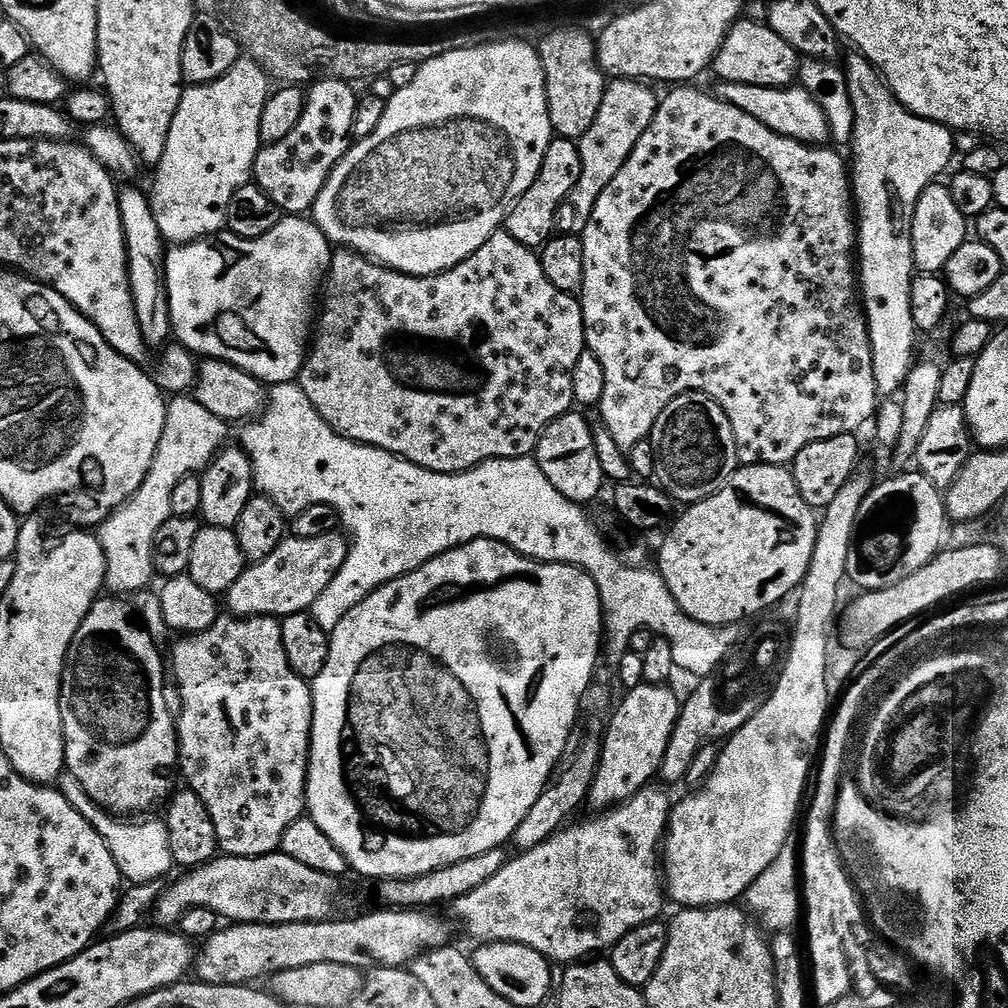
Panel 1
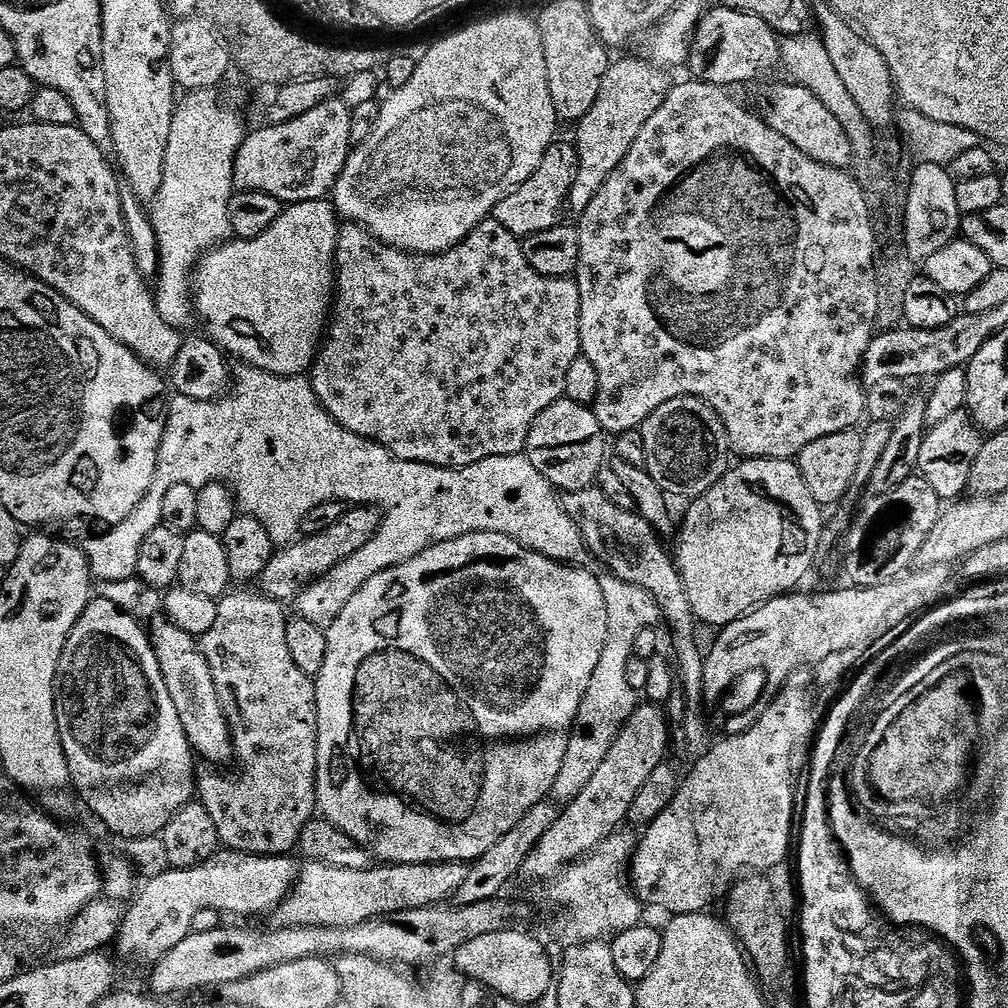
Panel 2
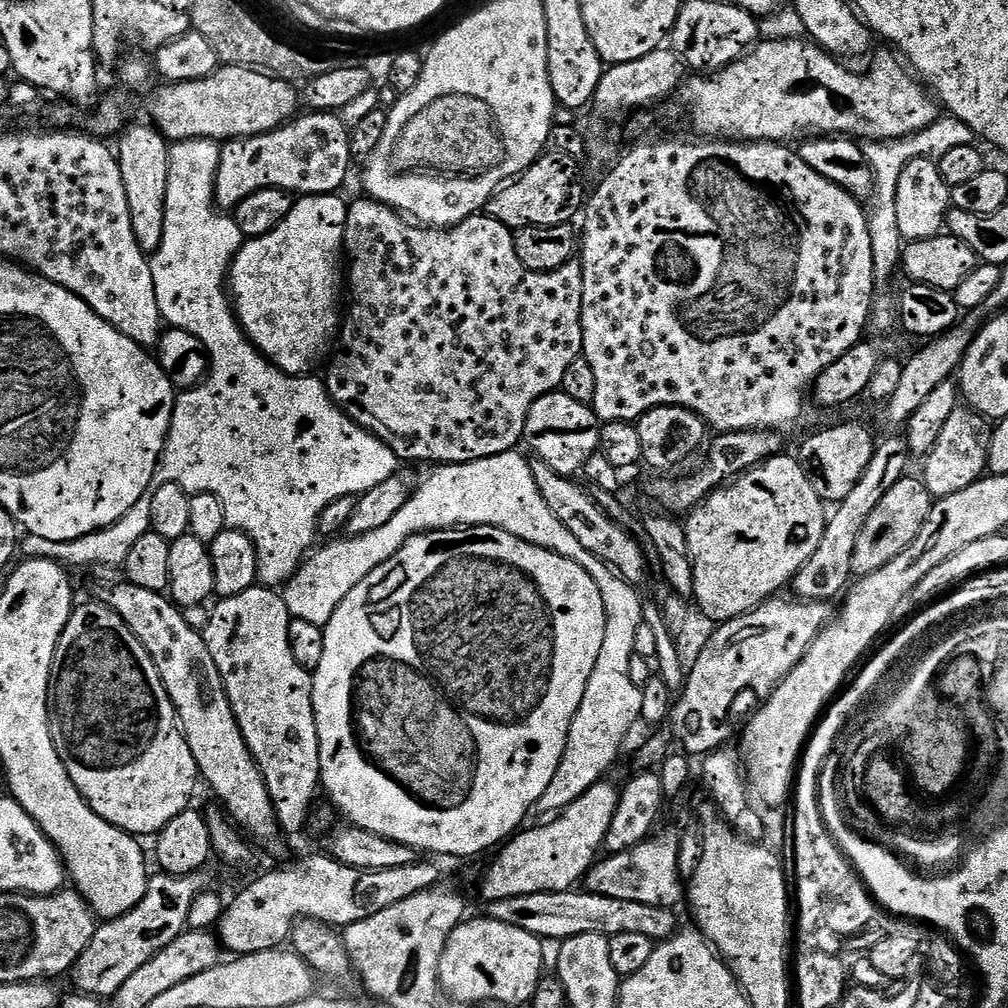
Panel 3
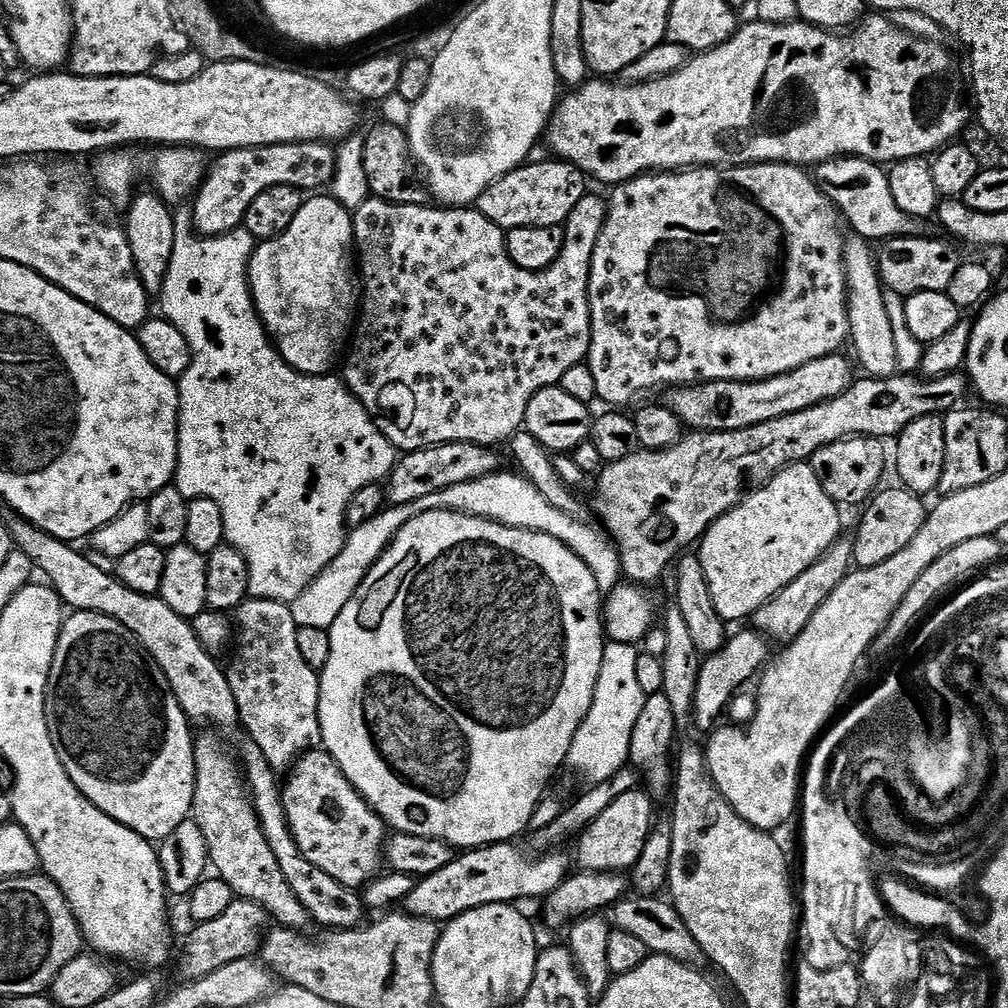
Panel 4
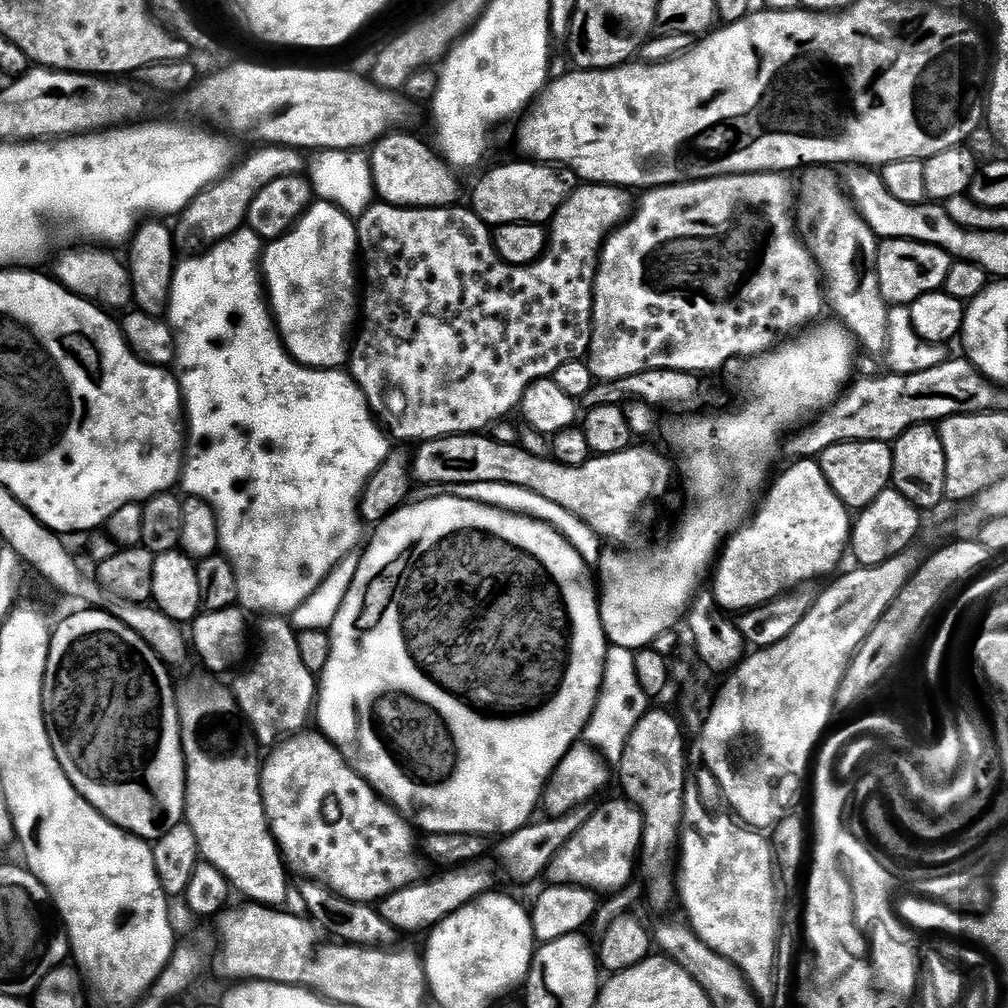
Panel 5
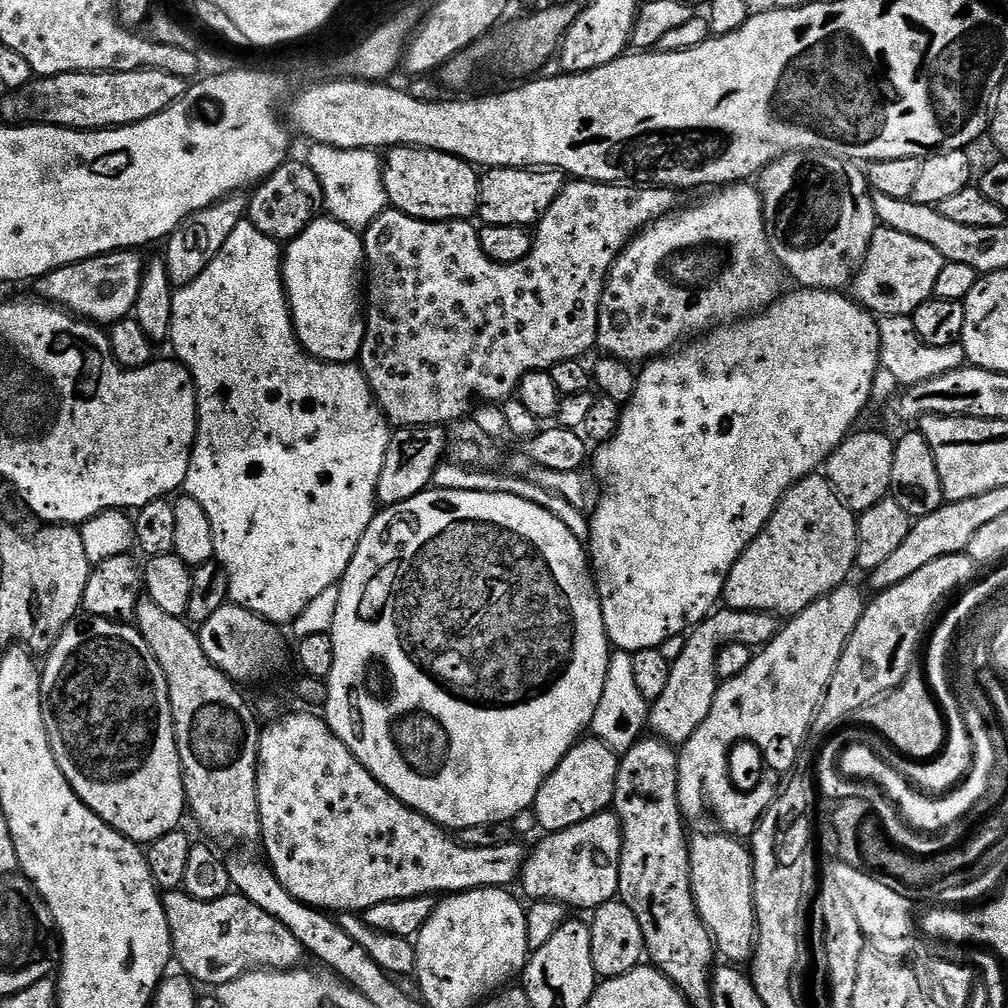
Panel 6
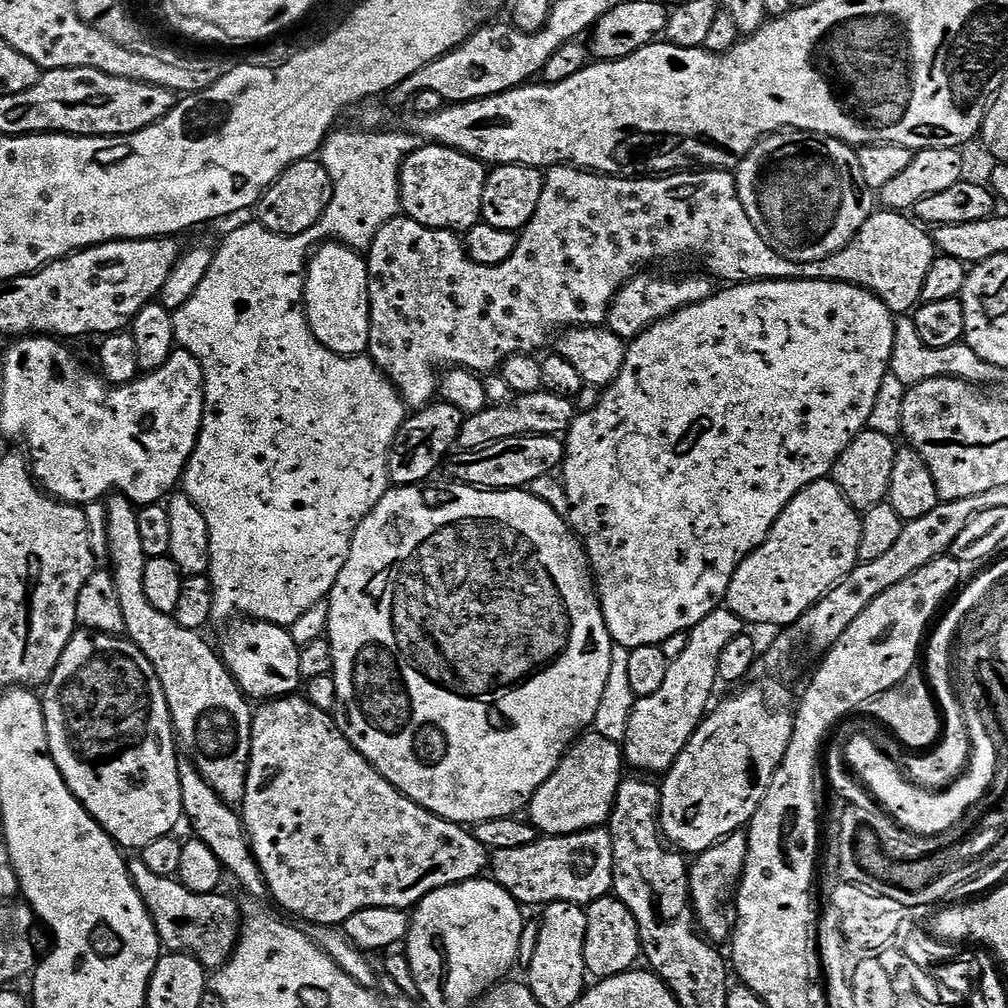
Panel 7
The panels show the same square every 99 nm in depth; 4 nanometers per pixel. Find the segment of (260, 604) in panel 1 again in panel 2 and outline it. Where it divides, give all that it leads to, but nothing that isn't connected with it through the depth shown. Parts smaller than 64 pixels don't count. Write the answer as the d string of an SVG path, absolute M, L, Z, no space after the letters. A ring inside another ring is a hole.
M352 506L342 514L342 518L338 518L338 522L334 522L334 526L329 526L327 530L322 530L322 534L314 534L297 539L295 542L281 547L279 551L273 555L272 561L266 566L266 570L260 575L258 588L263 595L281 602L295 601L297 596L310 584L314 583L321 576L326 575L330 570L334 570L339 563L346 558L350 558L352 554L358 552L374 538L381 524L381 513L372 506Z

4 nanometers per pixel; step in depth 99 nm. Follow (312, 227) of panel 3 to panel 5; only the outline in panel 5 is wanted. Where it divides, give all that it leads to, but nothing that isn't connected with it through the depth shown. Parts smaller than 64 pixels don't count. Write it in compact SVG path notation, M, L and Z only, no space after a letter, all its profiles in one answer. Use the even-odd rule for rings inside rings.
M323 202L313 203L312 207L304 213L296 226L278 240L273 240L265 247L262 257L262 274L266 279L266 292L270 297L270 307L277 328L280 329L280 339L284 341L284 347L288 353L293 356L299 364L304 364L307 368L338 368L343 369L349 363L352 355L352 346L354 343L354 333L358 328L358 317L362 312L362 300L358 295L358 284L356 288L356 276L358 280L358 224L353 217L350 217L337 208L335 204L326 204Z

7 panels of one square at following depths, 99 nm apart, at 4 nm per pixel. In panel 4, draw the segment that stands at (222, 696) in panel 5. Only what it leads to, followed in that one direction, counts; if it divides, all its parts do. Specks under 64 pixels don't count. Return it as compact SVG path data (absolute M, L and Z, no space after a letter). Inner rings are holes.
M204 730L195 737L194 762L196 763L196 785L191 819L206 838L208 859L215 875L230 886L233 897L253 900L268 911L269 917L279 927L292 928L304 932L313 927L310 914L302 902L286 886L282 869L262 834L262 826L250 799L244 773L237 757L230 751L223 739L215 731ZM224 743L224 744L223 744ZM232 755L232 756L231 756Z

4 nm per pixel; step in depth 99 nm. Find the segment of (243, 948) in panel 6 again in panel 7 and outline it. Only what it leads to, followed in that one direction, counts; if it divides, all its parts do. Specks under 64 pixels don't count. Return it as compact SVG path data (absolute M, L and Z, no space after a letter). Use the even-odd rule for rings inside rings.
M143 858L128 860L128 869L132 875L138 894L152 916L161 945L168 952L187 952L195 956L205 969L219 970L231 960L240 938L242 915L240 908L220 892L194 894L176 878L162 878L162 874L153 874Z

